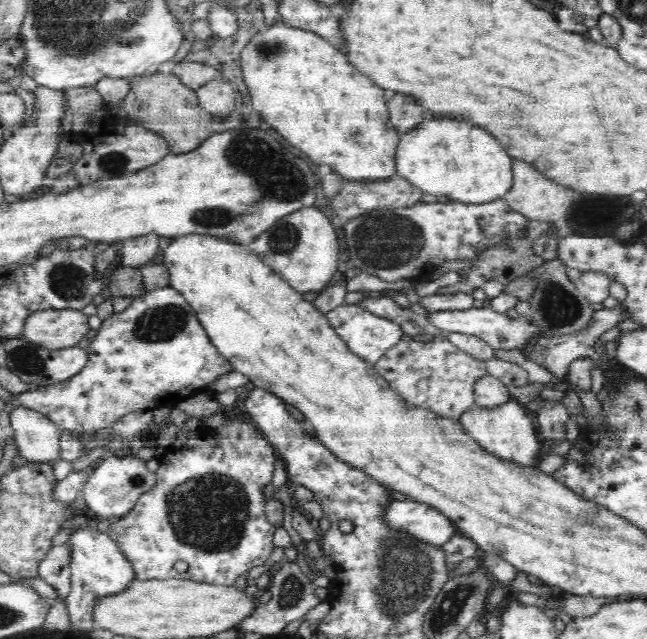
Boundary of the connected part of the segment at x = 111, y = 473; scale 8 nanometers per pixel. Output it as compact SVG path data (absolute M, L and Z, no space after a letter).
M113 454L100 463L88 477L86 486L83 486L82 494L86 504L97 515L110 520L114 517L122 517L132 510L139 496L150 492L157 483L157 470L152 472L146 465L146 461L136 455L121 456Z

